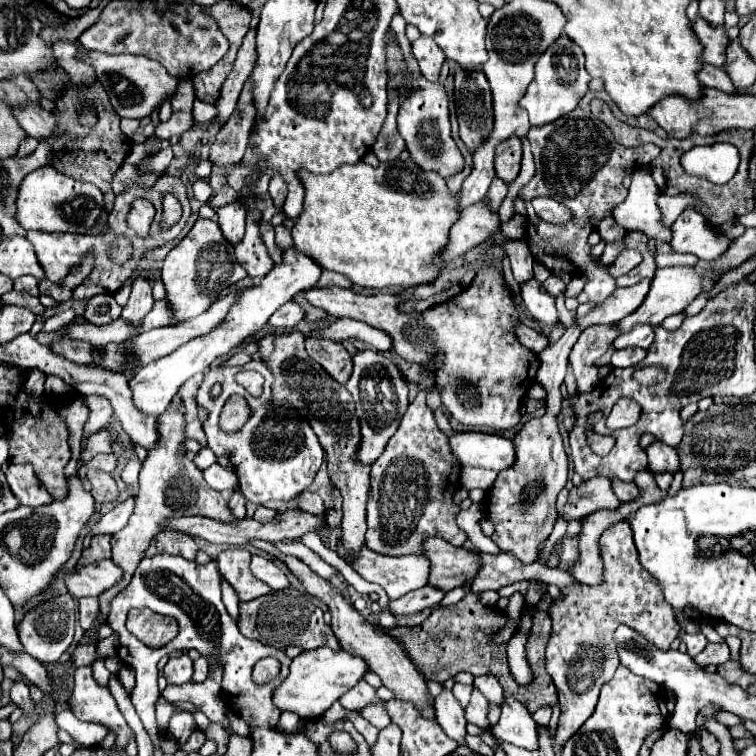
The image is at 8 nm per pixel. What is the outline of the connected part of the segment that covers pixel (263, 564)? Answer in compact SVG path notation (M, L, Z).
M255 554L253 558L251 558L251 572L259 578L259 580L263 580L265 584L269 584L273 590L283 590L283 588L287 588L289 586L289 582L287 582L287 576L269 560L269 558L265 558L265 556L259 556L259 554Z

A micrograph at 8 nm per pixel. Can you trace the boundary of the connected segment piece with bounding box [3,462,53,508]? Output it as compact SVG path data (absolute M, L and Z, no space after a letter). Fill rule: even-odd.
M5 464L3 466L7 482L13 490L13 494L17 496L19 504L37 508L37 506L45 506L49 502L53 502L53 496L45 490L45 486L41 486L41 480L37 478L33 466L29 464Z

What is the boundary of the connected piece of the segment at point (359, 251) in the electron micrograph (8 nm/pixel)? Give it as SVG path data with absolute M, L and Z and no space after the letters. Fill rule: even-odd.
M393 160L393 162L381 162L377 168L365 164L365 162L357 162L353 166L341 166L331 174L309 174L309 172L301 172L299 178L303 180L305 186L305 204L303 204L303 212L301 216L295 220L293 226L293 240L295 240L295 248L305 252L307 256L311 256L319 266L339 272L343 276L347 276L353 284L357 286L365 286L365 288L387 288L387 286L399 286L399 288L415 288L421 284L431 284L439 272L445 268L445 262L439 258L439 252L447 246L449 242L449 228L457 222L459 214L461 214L461 206L457 202L457 192L451 192L445 184L445 180L439 174L425 174L417 164L413 164L411 160Z

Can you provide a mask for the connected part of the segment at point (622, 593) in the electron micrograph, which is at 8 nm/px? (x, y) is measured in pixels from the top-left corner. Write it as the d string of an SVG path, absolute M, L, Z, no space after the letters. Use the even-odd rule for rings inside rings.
M627 518L611 524L601 534L599 552L605 574L601 586L575 582L573 586L561 588L561 598L551 600L547 610L553 632L545 648L545 666L559 692L561 720L555 734L559 746L563 746L563 742L567 742L593 714L601 686L613 678L619 666L617 646L613 646L613 634L619 624L645 636L659 650L669 650L679 634L673 608L665 602L659 582L639 564Z

